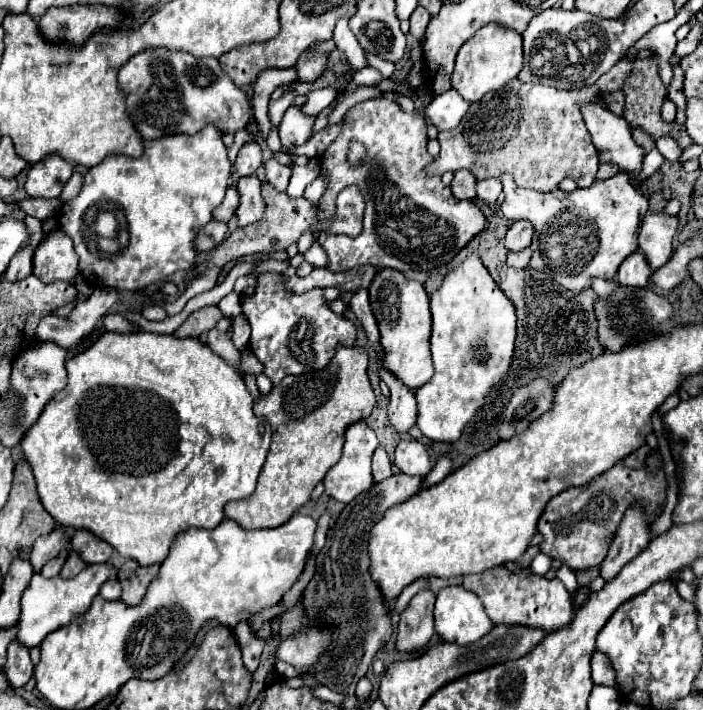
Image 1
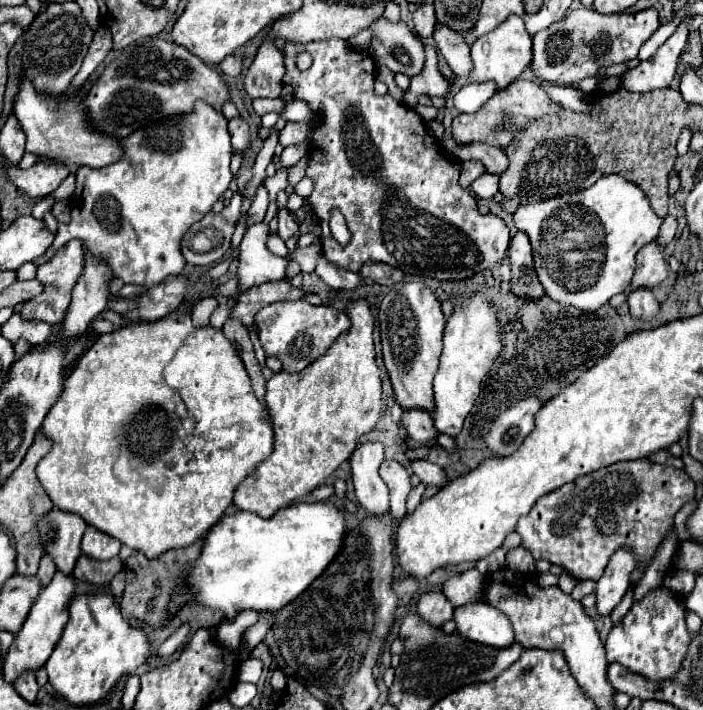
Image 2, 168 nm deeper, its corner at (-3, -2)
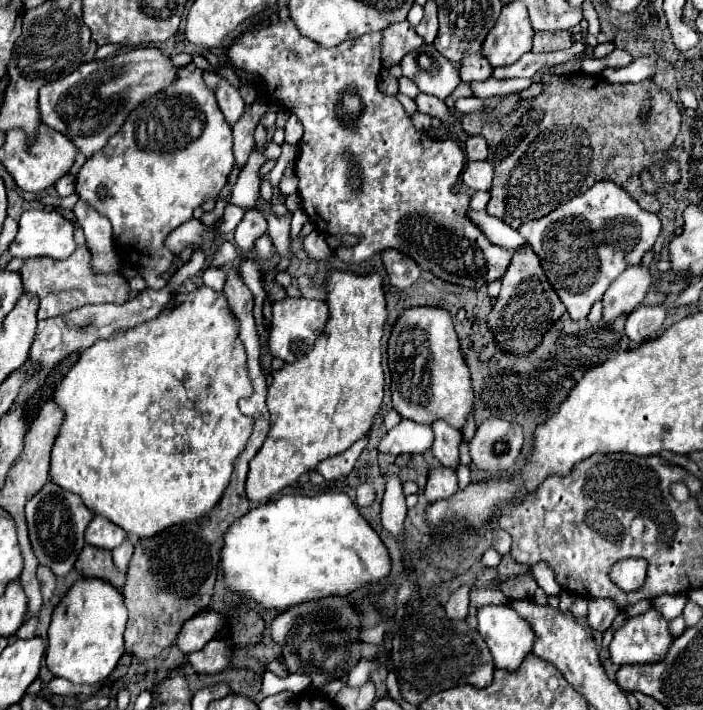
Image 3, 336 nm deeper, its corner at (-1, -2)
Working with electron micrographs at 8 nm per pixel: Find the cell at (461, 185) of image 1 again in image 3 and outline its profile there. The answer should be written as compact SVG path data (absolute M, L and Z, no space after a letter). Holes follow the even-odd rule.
M469 136L465 142L467 160L483 160L487 158L487 140L483 136Z

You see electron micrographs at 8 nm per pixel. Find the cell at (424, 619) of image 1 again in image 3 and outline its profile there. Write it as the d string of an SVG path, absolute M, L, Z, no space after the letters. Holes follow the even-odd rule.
M465 584L461 588L457 588L451 598L445 604L445 612L449 618L453 620L465 620L469 614L469 594L471 594L473 584Z

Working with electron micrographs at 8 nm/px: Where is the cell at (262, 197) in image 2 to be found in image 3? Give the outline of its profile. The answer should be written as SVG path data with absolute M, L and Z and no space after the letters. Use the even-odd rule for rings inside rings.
M247 210L243 220L239 222L239 226L235 228L235 244L243 250L243 252L251 252L255 248L257 238L261 238L267 232L267 220L261 212Z

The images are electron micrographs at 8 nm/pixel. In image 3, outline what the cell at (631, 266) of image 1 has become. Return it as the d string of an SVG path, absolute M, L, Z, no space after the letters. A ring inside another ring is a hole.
M641 306L627 316L625 334L633 344L643 344L655 336L665 320L663 306Z

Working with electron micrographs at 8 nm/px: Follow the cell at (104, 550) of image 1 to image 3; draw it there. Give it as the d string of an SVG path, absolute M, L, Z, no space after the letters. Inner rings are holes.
M97 514L93 516L91 524L85 530L85 542L97 548L115 550L123 540L125 540L125 532L111 520L97 516Z

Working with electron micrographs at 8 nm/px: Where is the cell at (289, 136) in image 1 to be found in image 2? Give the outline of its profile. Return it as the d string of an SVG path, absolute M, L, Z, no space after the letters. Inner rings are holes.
M287 122L287 126L279 132L279 144L281 146L295 146L305 140L307 124L305 122Z

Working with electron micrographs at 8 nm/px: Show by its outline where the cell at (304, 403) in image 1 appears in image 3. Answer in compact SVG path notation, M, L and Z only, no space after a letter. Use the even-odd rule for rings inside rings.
M331 270L323 288L329 308L329 320L323 332L303 360L285 364L273 372L267 394L271 428L263 446L249 462L249 500L269 500L275 492L297 482L301 474L315 470L321 460L345 452L371 430L381 406L385 386L381 338L389 316L383 278L379 272L363 276Z

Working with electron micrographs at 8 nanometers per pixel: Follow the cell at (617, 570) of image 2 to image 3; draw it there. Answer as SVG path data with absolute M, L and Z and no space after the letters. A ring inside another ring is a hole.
M589 600L589 614L587 614L587 622L591 626L591 630L599 630L605 632L613 618L617 616L617 606L611 604L611 600Z

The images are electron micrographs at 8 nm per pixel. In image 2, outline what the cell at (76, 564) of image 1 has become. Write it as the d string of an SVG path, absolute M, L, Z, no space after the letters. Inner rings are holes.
M81 554L77 558L75 568L73 568L73 576L77 580L83 580L83 582L105 586L121 570L123 570L123 562L117 556L113 560L109 560L109 562L99 562L99 560L93 560L93 558Z

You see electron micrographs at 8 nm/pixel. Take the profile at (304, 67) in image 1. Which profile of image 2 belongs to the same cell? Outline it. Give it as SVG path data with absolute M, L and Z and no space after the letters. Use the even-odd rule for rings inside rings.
M337 38L309 44L285 44L283 54L287 68L283 82L293 84L295 98L309 102L309 106L321 114L319 128L309 146L311 162L307 176L315 184L309 204L321 220L321 248L325 260L353 272L357 272L363 262L383 262L403 270L407 276L463 280L505 258L511 240L505 222L493 214L479 214L477 200L469 190L461 190L457 184L461 166L453 164L441 150L437 138L425 132L425 122L415 110L401 106L391 94L379 96L373 92L375 62L369 54L355 52L347 46L347 40ZM301 52L309 52L313 58L307 70L295 68L295 60ZM331 208L339 208L347 220L351 242L345 246L329 232Z

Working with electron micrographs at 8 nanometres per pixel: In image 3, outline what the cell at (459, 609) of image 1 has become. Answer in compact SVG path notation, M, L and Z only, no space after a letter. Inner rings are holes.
M483 606L477 612L477 620L479 620L477 630L487 640L495 668L501 668L507 672L517 672L517 668L523 664L523 660L529 654L533 654L535 634L533 634L533 628L527 624L527 620L519 618L519 614L511 606Z

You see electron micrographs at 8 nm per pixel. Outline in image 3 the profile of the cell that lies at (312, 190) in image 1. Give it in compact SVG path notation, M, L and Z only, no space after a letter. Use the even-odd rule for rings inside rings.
M283 176L281 182L279 182L279 190L283 196L289 196L289 194L297 194L297 182L295 176Z

